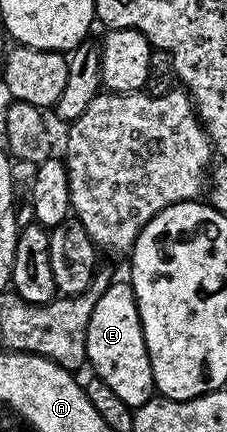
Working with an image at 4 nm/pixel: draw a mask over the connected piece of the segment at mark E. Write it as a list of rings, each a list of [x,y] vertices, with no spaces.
[[[112,280],[101,299],[97,299],[93,315],[89,315],[87,360],[90,368],[95,368],[96,375],[107,384],[108,391],[123,405],[138,407],[150,400],[156,392],[137,299],[126,280]]]

